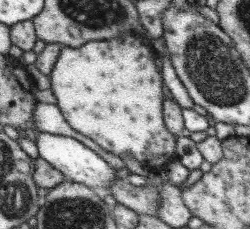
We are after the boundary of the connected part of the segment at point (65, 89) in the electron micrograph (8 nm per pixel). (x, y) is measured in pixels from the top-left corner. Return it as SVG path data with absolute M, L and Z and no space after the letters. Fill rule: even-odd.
M123 33L119 37L111 37L110 41L92 40L80 47L61 46L48 77L50 89L64 121L74 131L96 142L103 150L116 157L128 153L150 170L164 169L176 159L174 135L167 130L163 122L162 75L154 65L150 48L138 39Z

